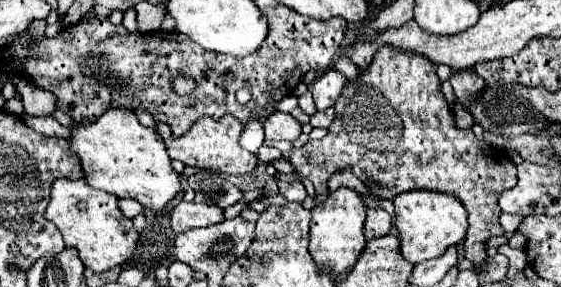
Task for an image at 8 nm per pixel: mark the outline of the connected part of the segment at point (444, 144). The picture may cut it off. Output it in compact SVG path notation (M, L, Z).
M384 45L376 51L368 69L364 69L364 73L360 71L356 79L350 79L344 85L338 101L334 103L334 109L336 117L328 127L328 135L320 141L308 141L300 149L292 149L292 153L288 155L294 171L314 183L316 195L320 197L326 193L328 177L340 169L350 169L362 181L374 179L376 183L366 185L382 199L394 199L398 193L412 189L430 189L454 195L464 203L470 221L464 241L464 255L474 265L480 265L486 259L482 243L488 241L492 235L504 233L498 223L498 197L502 195L502 191L516 185L516 165L512 165L506 151L494 147L490 153L490 145L478 141L472 131L456 127L450 105L440 91L436 65L420 53L404 53L402 49Z

